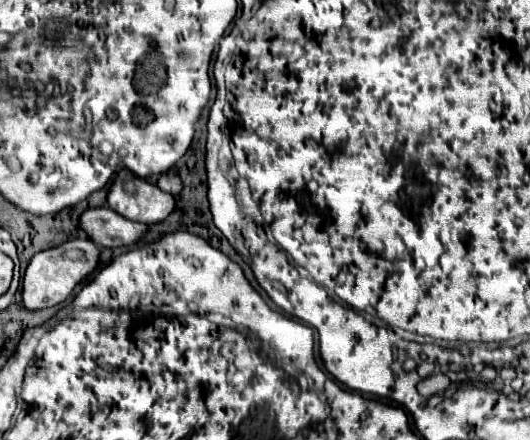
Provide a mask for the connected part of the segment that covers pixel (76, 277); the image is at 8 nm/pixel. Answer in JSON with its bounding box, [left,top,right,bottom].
[23,236,101,310]

